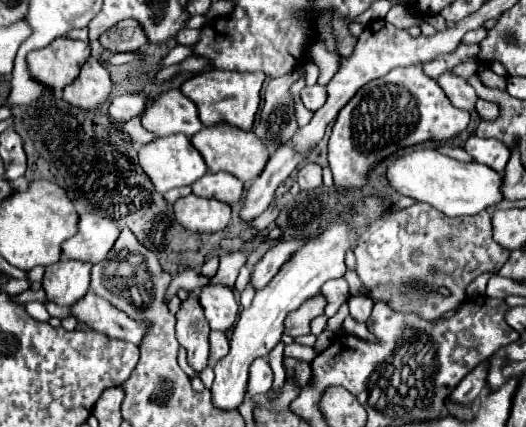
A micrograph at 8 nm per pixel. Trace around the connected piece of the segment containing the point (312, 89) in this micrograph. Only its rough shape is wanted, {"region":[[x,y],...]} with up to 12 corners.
{"region":[[306,86],[302,104],[316,110],[326,102],[326,86]]}

